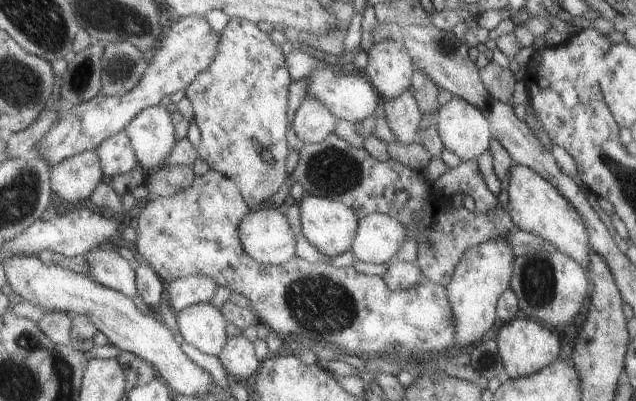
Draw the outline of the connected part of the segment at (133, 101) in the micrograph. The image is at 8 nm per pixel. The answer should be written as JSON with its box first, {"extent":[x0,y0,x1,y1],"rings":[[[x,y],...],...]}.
{"extent":[36,16,222,167],"rings":[[[205,16],[180,18],[168,28],[167,35],[163,35],[159,47],[154,49],[150,66],[138,86],[121,97],[101,93],[83,105],[66,106],[59,121],[36,145],[41,157],[54,167],[65,158],[96,150],[106,139],[125,130],[143,110],[158,106],[171,93],[186,90],[215,61],[221,42],[222,33],[211,29]]]}

